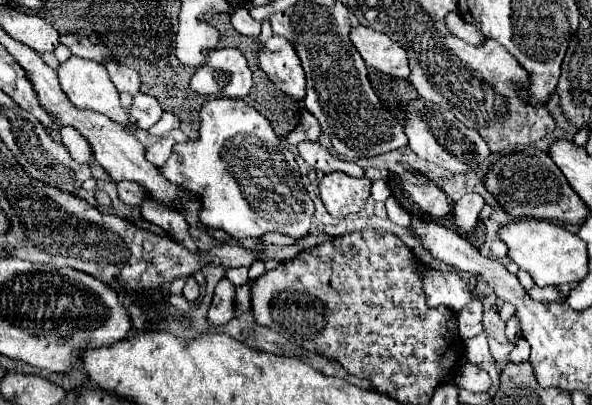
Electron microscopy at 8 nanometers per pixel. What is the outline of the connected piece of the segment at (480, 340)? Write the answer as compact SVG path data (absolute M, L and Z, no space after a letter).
M481 332L474 338L464 341L465 353L468 359L468 362L481 365L483 362L489 362L492 365L496 365L495 360L492 358L489 352L489 345L487 344L486 335Z

